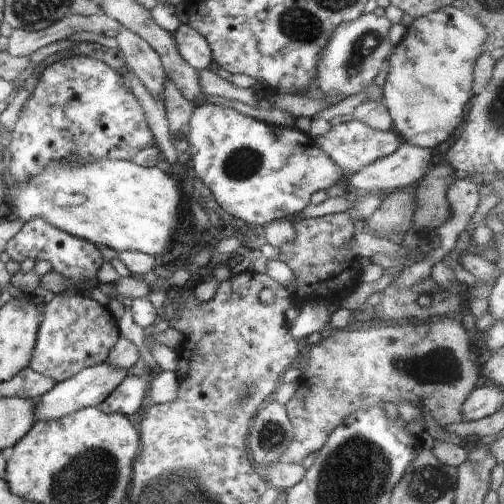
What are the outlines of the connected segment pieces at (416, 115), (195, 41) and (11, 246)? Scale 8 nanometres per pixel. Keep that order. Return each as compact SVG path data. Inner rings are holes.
M448 5L413 20L400 42L393 46L387 59L389 71L383 85L383 102L392 119L392 130L406 144L428 150L436 148L464 122L468 102L473 97L474 64L483 53L482 44L486 36L486 28L478 20L464 10Z
M180 25L174 32L180 56L197 71L213 67L212 51L206 39L190 25Z
M32 218L32 220L24 223L20 232L8 240L5 251L11 260L18 263L28 258L34 259L36 263L44 260L50 262L52 270L67 280L71 280L72 286L85 281L92 282L94 278L97 278L96 274L100 266L104 264L99 247L87 240L78 238L78 236L66 234L64 230L48 224L44 218Z

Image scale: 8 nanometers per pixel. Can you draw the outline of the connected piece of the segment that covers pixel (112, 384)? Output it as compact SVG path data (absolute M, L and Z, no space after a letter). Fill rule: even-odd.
M97 364L88 368L83 368L78 374L56 383L56 386L38 397L36 401L36 420L44 420L44 422L50 422L50 420L60 420L68 414L74 414L78 410L84 410L84 408L94 408L98 404L102 404L109 394L112 394L118 384L126 378L126 370L122 368L114 368L112 364Z

